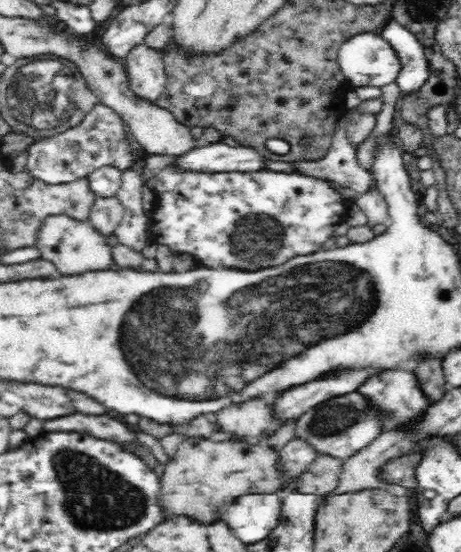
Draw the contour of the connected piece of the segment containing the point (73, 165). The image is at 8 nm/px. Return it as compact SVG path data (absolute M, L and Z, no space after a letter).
M100 102L89 114L85 114L79 127L29 145L23 174L46 184L75 183L75 180L88 178L104 167L114 167L121 172L136 167L138 165L134 160L125 121L112 108Z

